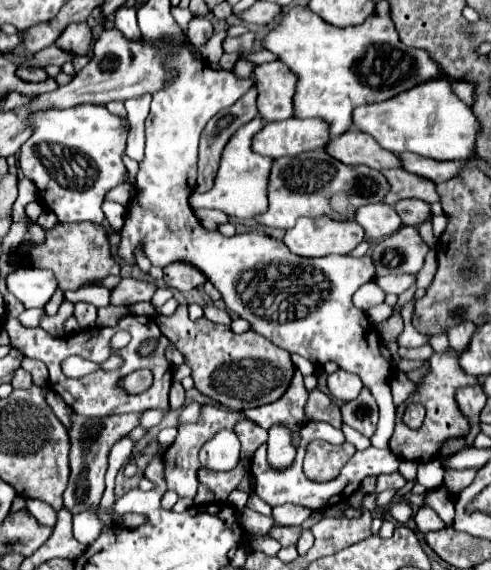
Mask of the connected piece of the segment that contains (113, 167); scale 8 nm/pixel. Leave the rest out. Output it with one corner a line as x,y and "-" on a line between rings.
82,105
66,111
42,111
42,115
34,115
34,125
34,135
20,151
20,167
36,183
40,199
62,223
92,221
112,233
100,205
106,193
120,185
126,175
122,155
130,131
128,121
112,115
106,107

